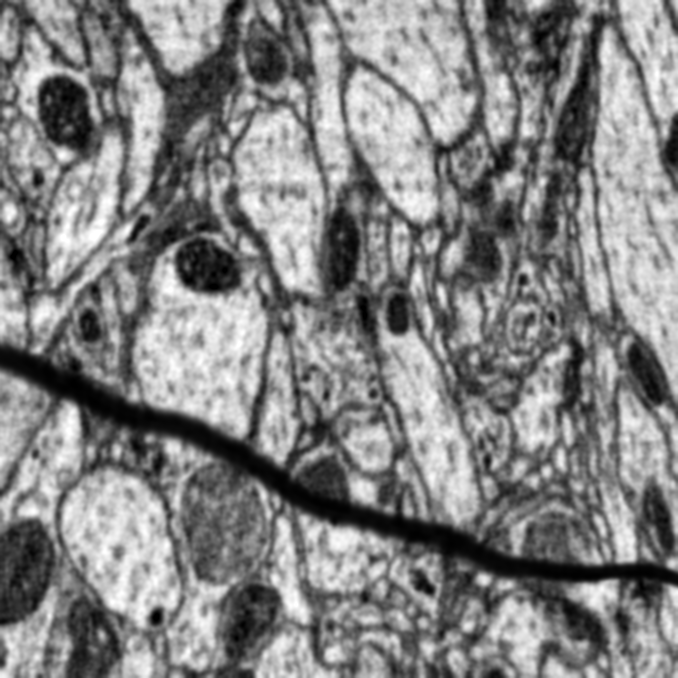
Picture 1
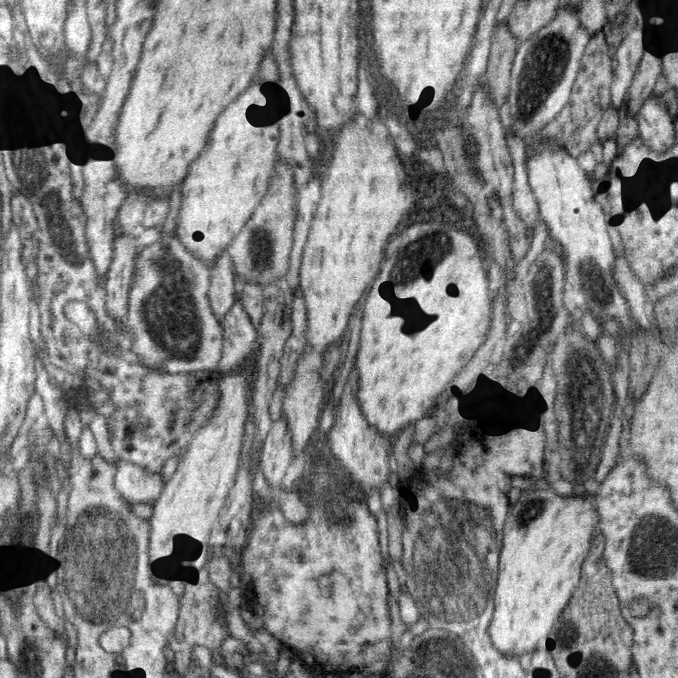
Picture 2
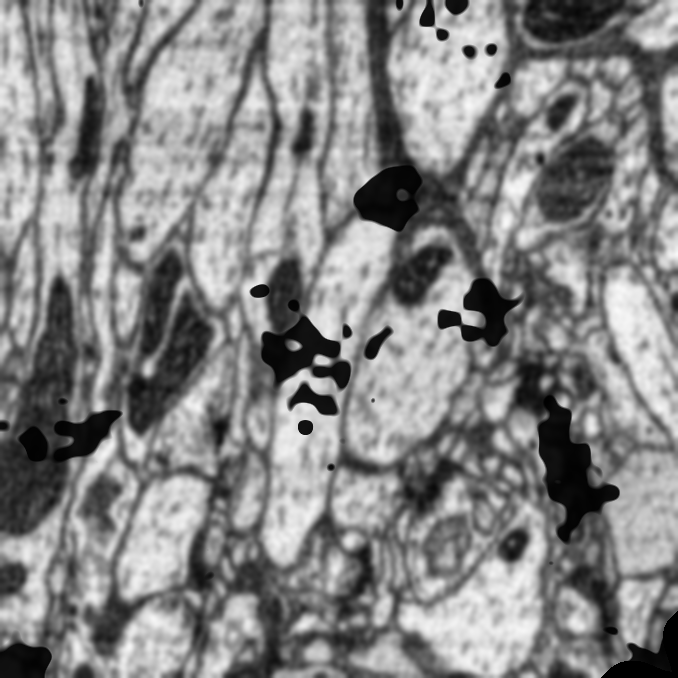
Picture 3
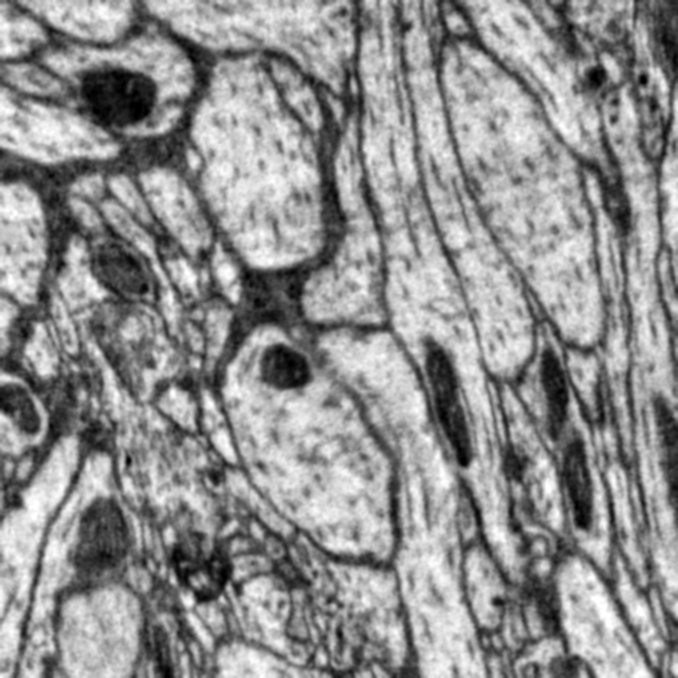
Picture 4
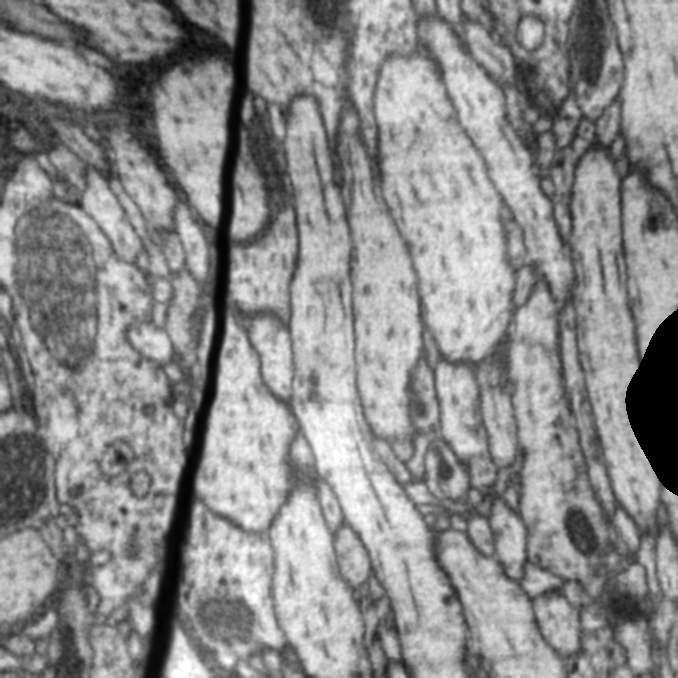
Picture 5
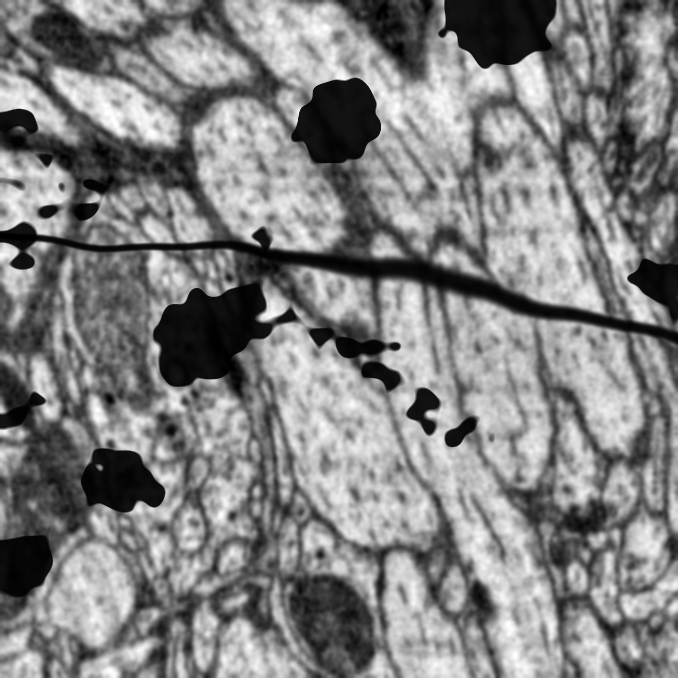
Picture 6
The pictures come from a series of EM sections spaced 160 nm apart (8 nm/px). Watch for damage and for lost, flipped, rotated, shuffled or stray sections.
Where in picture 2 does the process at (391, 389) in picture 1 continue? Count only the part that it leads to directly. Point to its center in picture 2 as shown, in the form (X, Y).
(185, 512)

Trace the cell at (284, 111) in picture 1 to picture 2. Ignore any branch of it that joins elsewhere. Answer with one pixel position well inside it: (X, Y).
(368, 191)

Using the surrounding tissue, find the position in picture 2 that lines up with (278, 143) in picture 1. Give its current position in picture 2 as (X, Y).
(359, 132)

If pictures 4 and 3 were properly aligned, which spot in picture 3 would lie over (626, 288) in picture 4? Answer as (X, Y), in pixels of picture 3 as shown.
(71, 260)

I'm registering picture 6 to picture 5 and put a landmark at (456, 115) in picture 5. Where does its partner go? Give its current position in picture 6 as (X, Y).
(549, 132)

